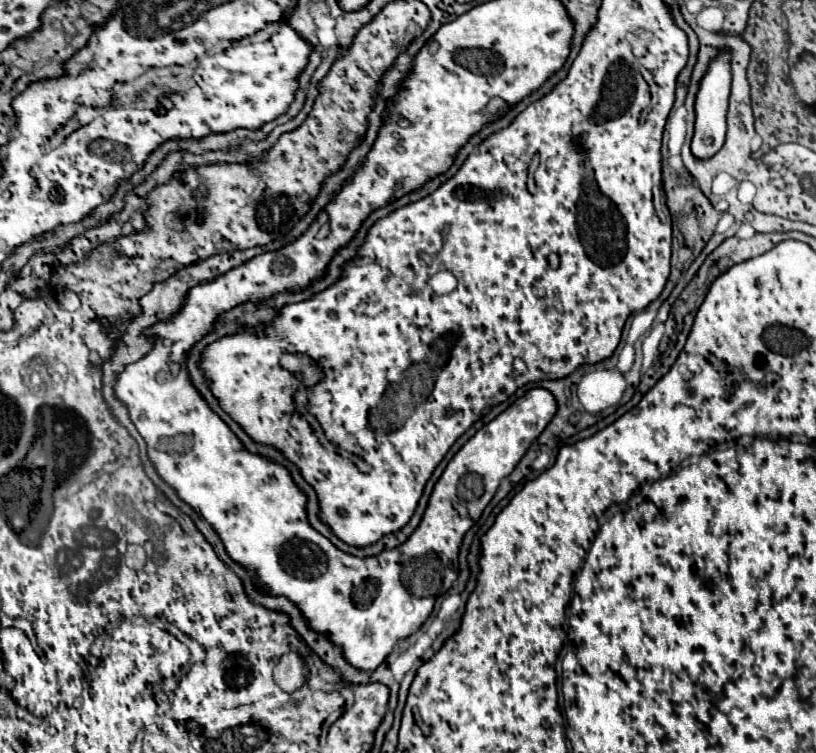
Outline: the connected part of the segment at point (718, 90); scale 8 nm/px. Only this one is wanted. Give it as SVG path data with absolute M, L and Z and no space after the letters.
M721 52L709 66L707 74L701 80L701 88L697 92L697 100L695 100L695 134L691 140L691 152L695 158L699 160L707 160L711 156L715 156L723 142L725 142L725 114L727 114L727 98L729 98L729 88L731 88L731 66L729 66L729 52Z

